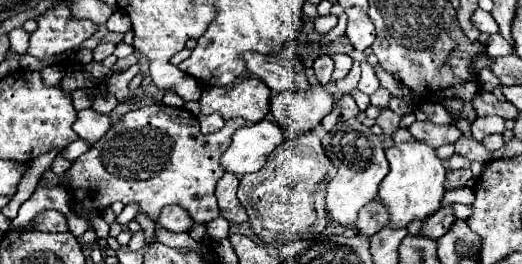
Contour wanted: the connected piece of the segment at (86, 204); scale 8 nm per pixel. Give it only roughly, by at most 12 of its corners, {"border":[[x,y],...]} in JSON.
{"border":[[192,112],[124,114],[56,184],[90,216],[116,200],[218,218],[220,156],[246,120]]}

